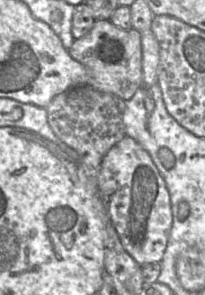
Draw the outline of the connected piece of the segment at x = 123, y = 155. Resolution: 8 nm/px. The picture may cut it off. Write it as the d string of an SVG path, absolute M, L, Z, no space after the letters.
M126 136L104 156L97 188L123 248L142 267L162 261L173 216L165 181L149 153Z

